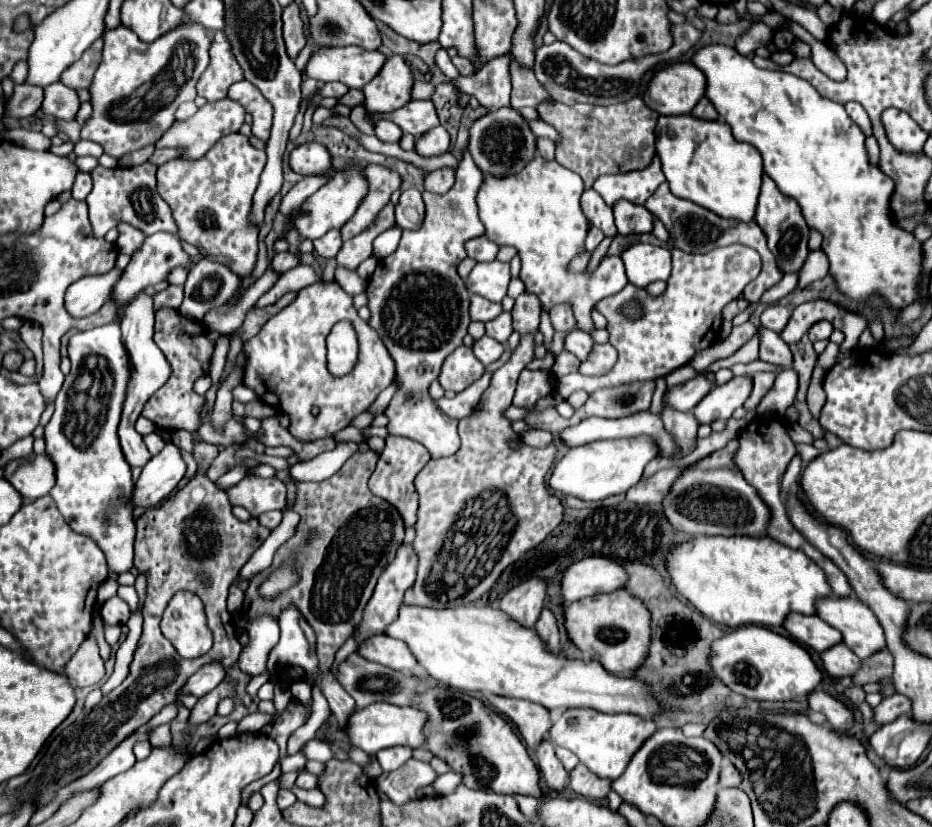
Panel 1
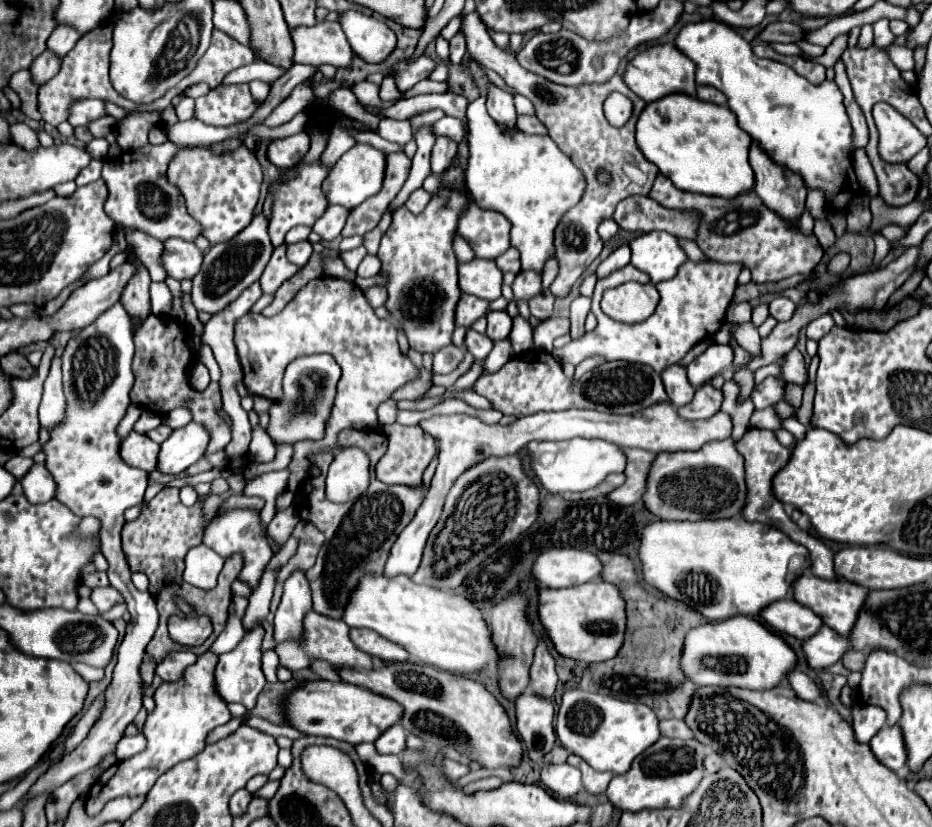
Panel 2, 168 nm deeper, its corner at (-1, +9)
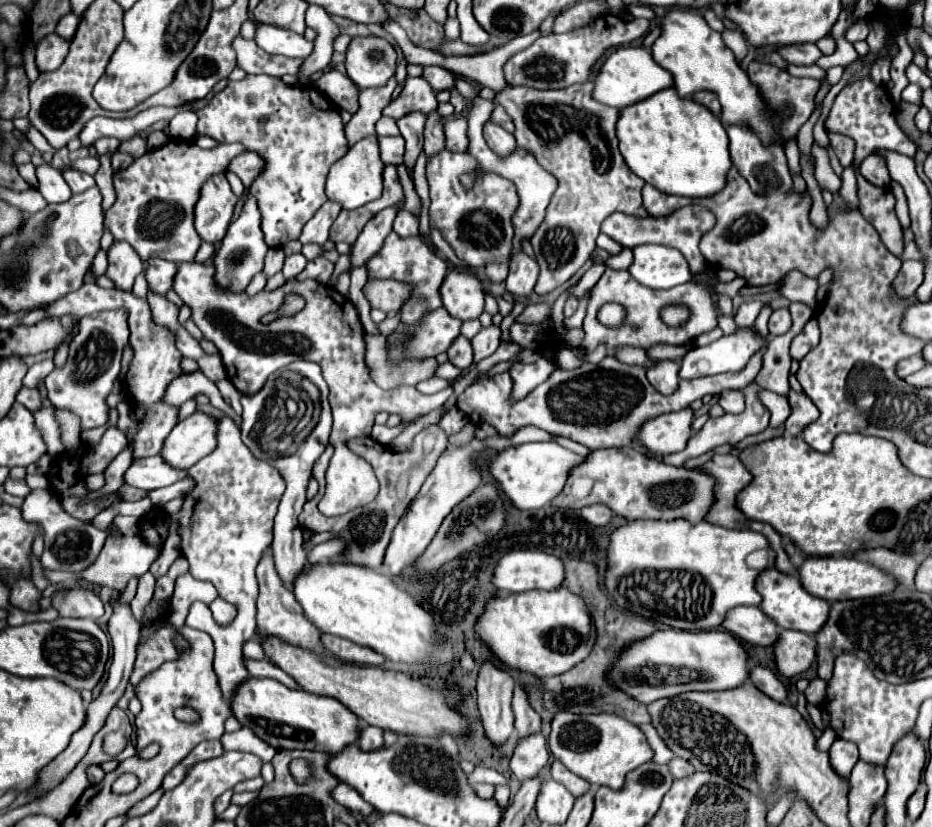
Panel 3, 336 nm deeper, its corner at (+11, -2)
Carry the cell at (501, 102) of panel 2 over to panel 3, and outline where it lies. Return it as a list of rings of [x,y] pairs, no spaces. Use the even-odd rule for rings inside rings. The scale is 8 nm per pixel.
[[[488,121],[484,125],[484,139],[488,143],[488,147],[500,155],[500,157],[508,157],[512,149],[516,149],[516,139],[512,133],[504,131],[500,125],[494,125],[492,121]]]

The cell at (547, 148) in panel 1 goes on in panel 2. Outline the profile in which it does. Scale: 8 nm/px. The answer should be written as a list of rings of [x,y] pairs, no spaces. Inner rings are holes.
[[[520,116],[516,120],[516,126],[520,132],[528,132],[528,134],[538,134],[538,136],[546,136],[546,128],[544,124],[540,124],[540,120],[536,116]]]

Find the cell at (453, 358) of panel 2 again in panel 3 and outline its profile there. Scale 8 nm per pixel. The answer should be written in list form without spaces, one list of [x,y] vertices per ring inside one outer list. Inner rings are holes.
[[[450,361],[444,363],[444,365],[438,365],[438,371],[436,371],[436,375],[442,377],[442,379],[446,379],[446,381],[456,381],[460,377],[460,373],[462,371],[456,365],[452,365]]]

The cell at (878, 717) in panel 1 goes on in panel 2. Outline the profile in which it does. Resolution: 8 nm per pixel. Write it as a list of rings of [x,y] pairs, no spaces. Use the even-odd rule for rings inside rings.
[[[856,704],[854,706],[854,736],[858,742],[870,742],[870,738],[886,724],[884,708],[876,708],[876,704]]]

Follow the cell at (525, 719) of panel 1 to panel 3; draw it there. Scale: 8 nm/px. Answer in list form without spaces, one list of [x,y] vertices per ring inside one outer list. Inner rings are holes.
[[[536,733],[518,741],[514,757],[510,761],[510,769],[516,775],[516,779],[524,783],[524,779],[534,779],[540,773],[540,769],[548,763],[548,759],[548,743],[544,735]]]

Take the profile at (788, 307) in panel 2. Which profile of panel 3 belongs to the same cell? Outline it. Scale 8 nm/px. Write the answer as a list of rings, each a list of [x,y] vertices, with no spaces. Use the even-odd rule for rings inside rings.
[[[776,309],[770,317],[770,323],[768,323],[770,335],[784,335],[790,327],[792,327],[790,311],[788,309]]]

